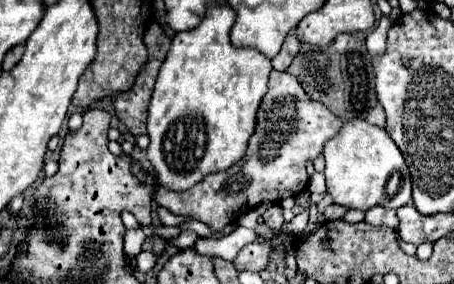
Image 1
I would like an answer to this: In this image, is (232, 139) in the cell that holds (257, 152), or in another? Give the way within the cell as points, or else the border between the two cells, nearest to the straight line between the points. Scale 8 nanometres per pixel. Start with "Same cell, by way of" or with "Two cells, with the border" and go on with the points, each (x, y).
Two cells, with the border (199, 183), (206, 177), (209, 177), (209, 174), (228, 170), (245, 157), (249, 140), (256, 130), (257, 114), (265, 95)

